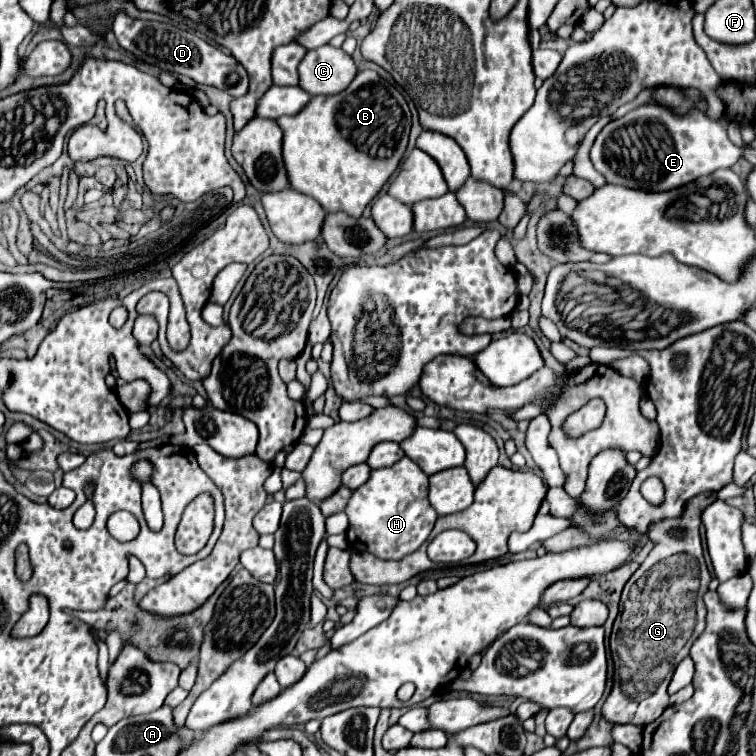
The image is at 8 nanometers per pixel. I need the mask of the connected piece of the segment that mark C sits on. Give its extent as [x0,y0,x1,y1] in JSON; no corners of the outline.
[299,44,357,96]

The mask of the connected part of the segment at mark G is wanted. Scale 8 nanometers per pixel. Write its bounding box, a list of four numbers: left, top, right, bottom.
[603,492,717,728]

